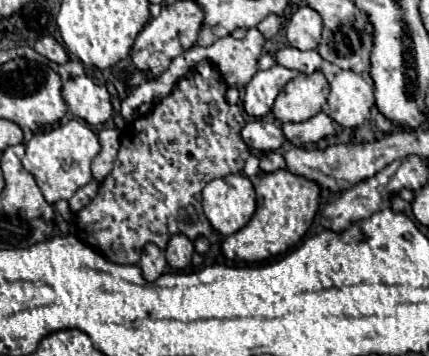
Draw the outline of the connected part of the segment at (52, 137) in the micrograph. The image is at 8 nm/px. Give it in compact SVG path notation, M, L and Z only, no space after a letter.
M70 120L68 124L52 132L34 134L26 142L26 156L22 158L22 164L36 178L36 184L42 190L46 202L54 204L58 200L70 200L78 188L86 186L92 180L90 162L98 154L98 150L100 150L98 136L82 122Z

